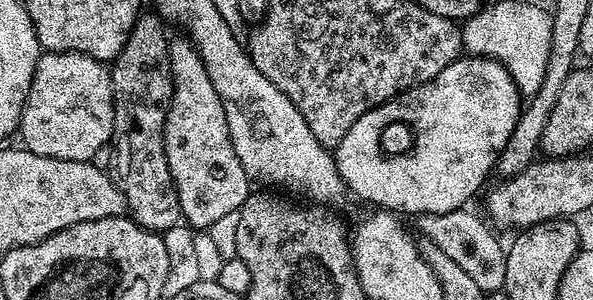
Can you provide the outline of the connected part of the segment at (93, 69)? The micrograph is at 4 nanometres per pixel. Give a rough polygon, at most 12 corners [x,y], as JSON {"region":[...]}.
{"region":[[44,52],[18,129],[29,152],[91,162],[114,130],[112,73]]}

